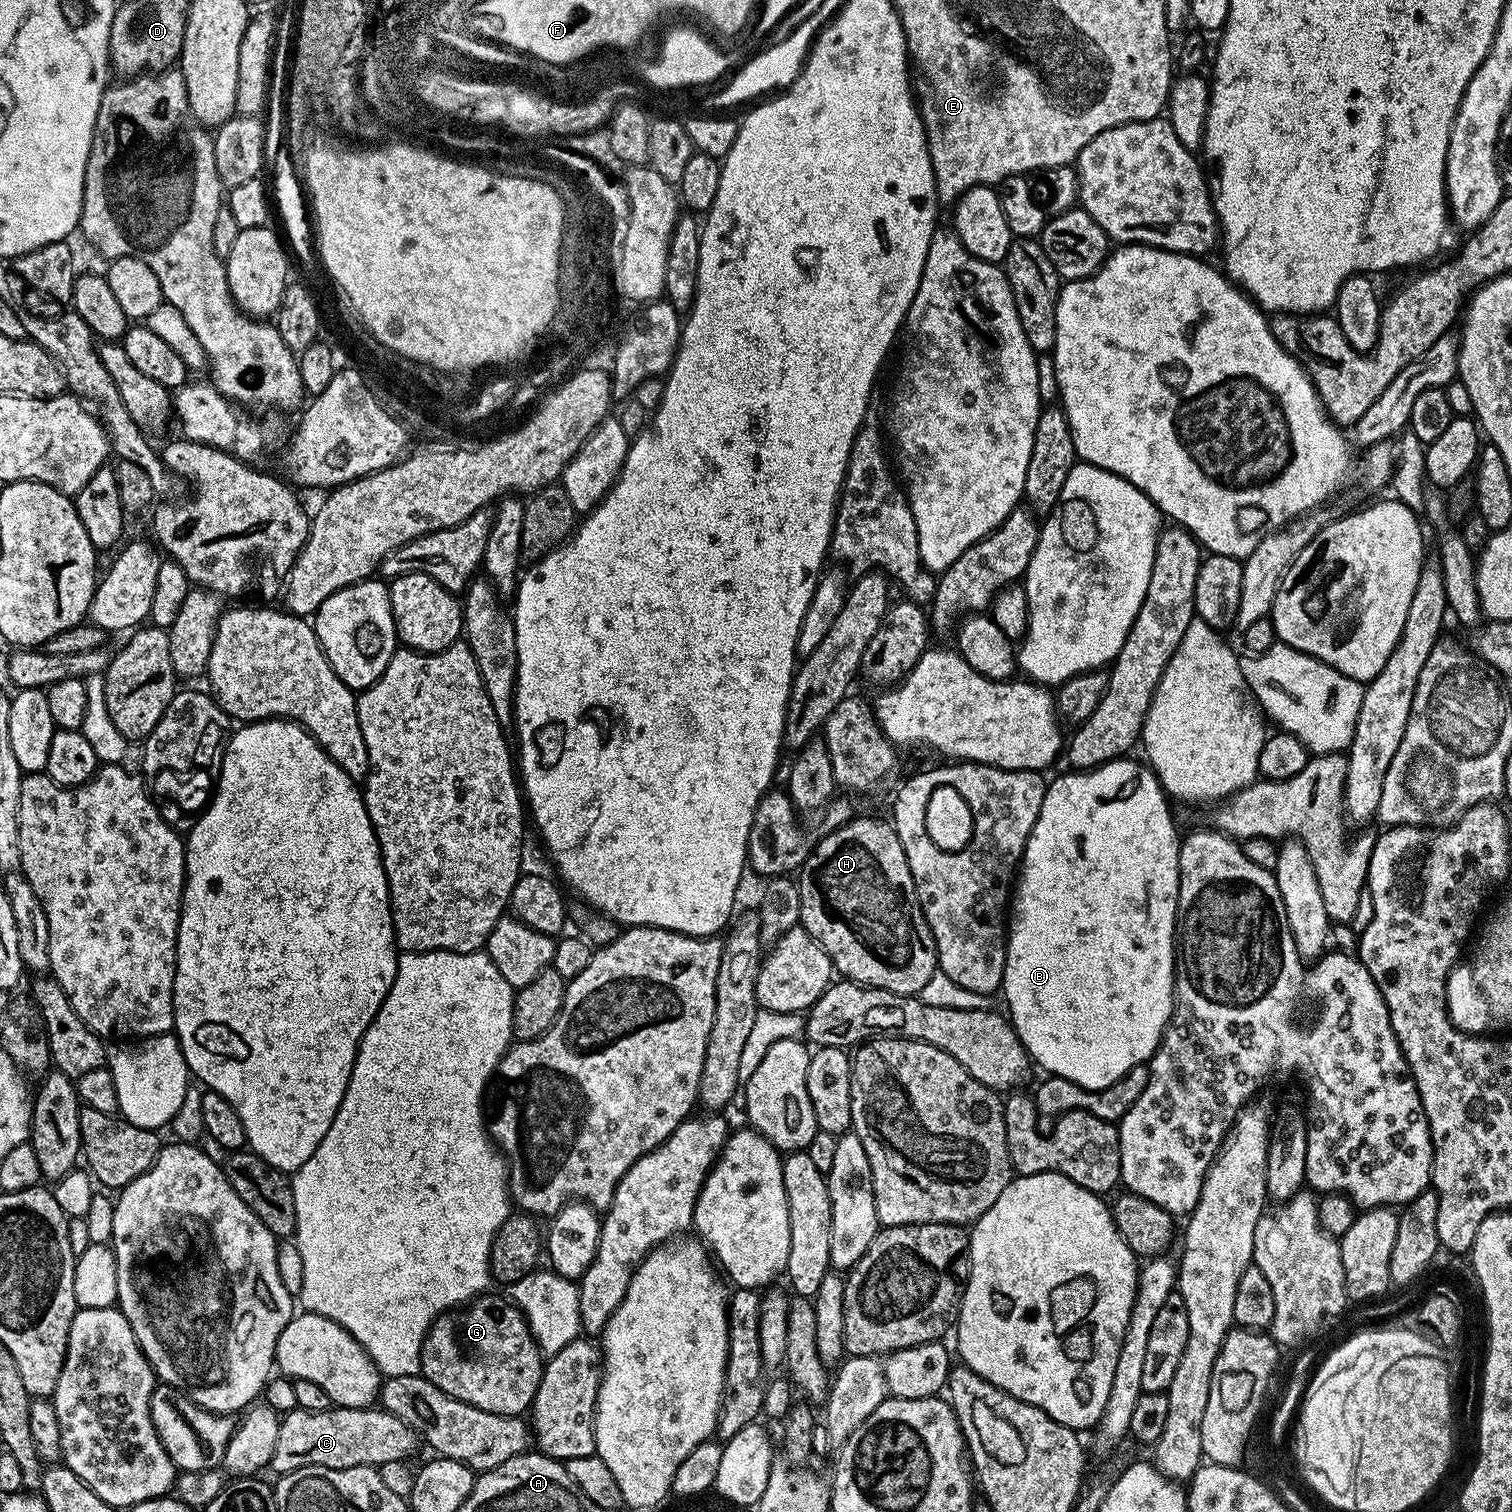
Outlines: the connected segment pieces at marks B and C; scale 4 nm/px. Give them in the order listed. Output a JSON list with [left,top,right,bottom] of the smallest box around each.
[[1002,758,1181,1090],[270,1406,418,1474]]

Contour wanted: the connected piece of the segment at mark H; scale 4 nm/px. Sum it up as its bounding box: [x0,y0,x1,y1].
[799,816,938,996]

